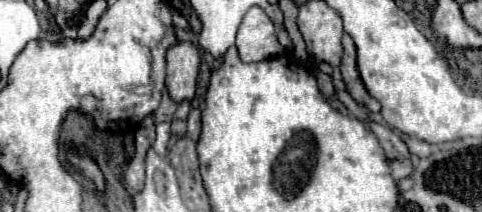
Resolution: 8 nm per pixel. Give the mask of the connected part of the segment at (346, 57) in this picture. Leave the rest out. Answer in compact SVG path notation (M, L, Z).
M343 34L343 60L341 60L341 74L343 74L343 82L349 90L349 94L359 102L365 104L373 114L379 112L379 102L369 96L359 70L357 70L357 54L355 54L355 44L351 40L349 34Z

